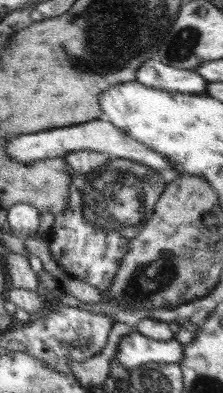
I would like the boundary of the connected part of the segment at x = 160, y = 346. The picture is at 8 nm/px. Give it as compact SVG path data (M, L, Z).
M132 332L120 339L113 358L126 370L149 361L178 364L183 358L184 348L185 345L178 343L174 338L168 341L156 341Z

